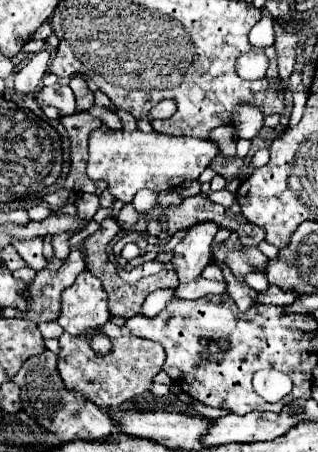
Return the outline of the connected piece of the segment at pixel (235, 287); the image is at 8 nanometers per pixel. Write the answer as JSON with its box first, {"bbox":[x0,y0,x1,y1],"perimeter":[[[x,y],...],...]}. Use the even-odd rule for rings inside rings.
{"bbox":[224,271,256,311],"perimeter":[[[228,271],[228,275],[224,275],[224,279],[226,279],[226,285],[228,285],[226,293],[238,305],[240,311],[246,311],[250,305],[254,305],[254,295],[256,295],[254,289],[246,287],[242,281],[236,281],[230,271]]]}

